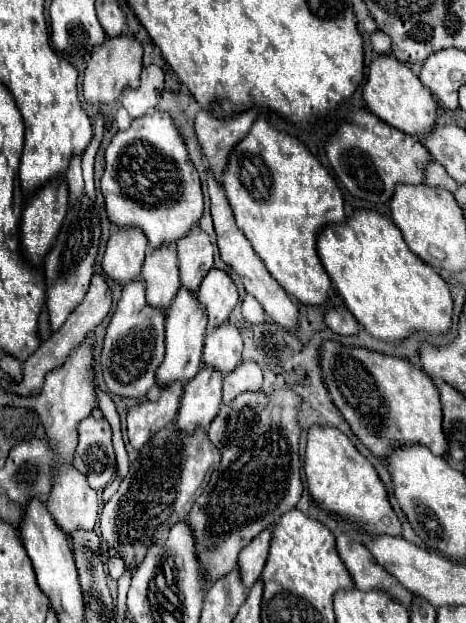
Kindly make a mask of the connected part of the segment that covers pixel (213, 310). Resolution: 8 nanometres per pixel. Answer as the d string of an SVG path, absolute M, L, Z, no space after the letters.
M211 268L199 286L197 298L207 306L209 328L215 328L221 322L227 322L239 300L239 292L225 268Z

